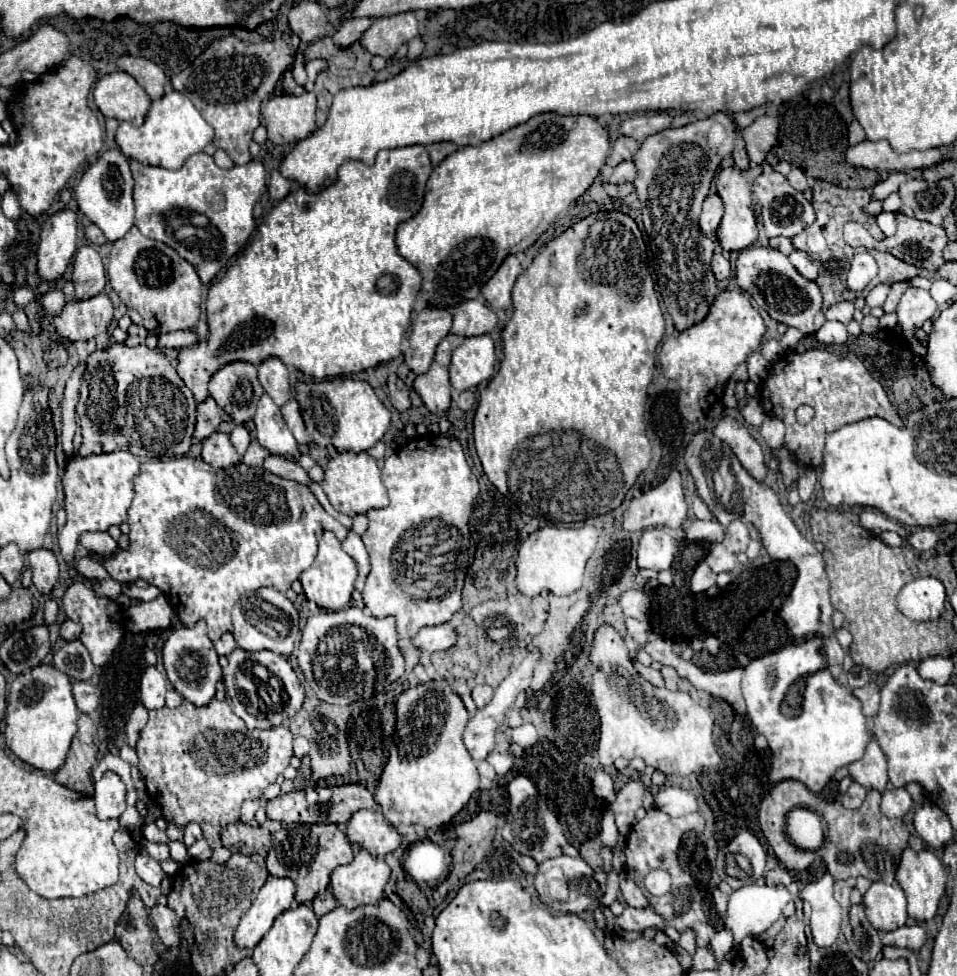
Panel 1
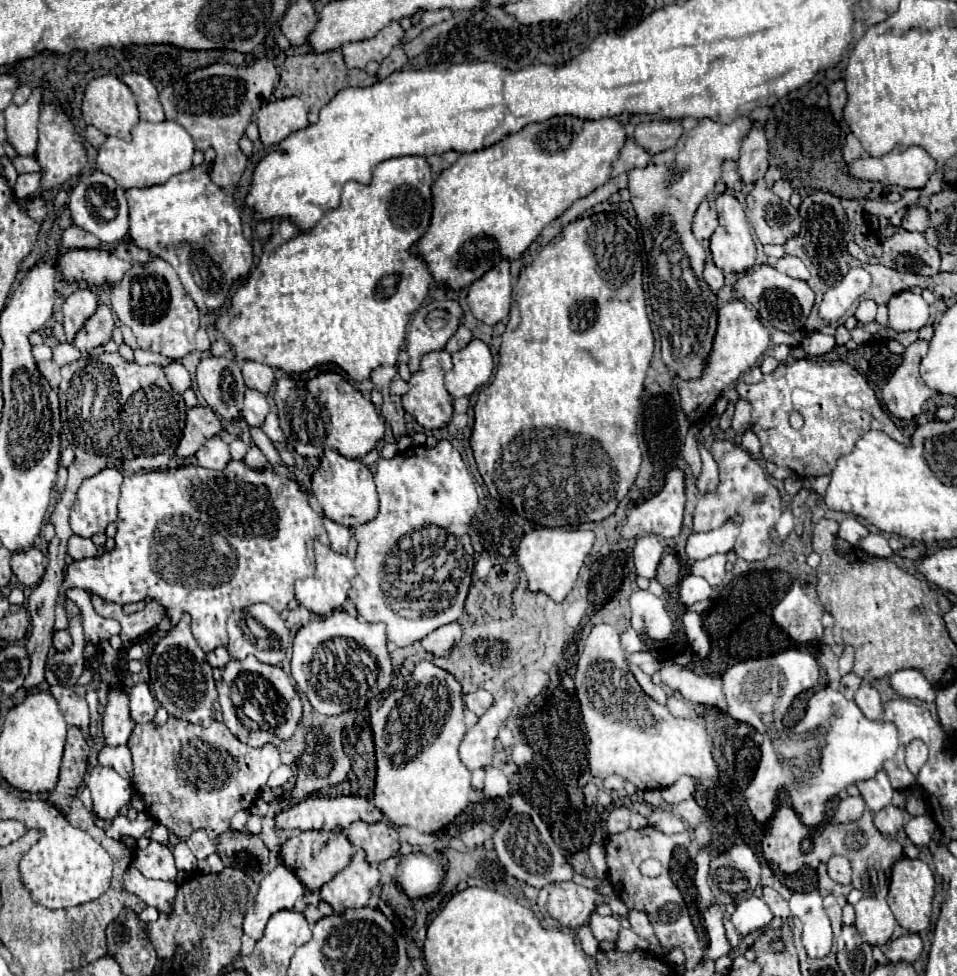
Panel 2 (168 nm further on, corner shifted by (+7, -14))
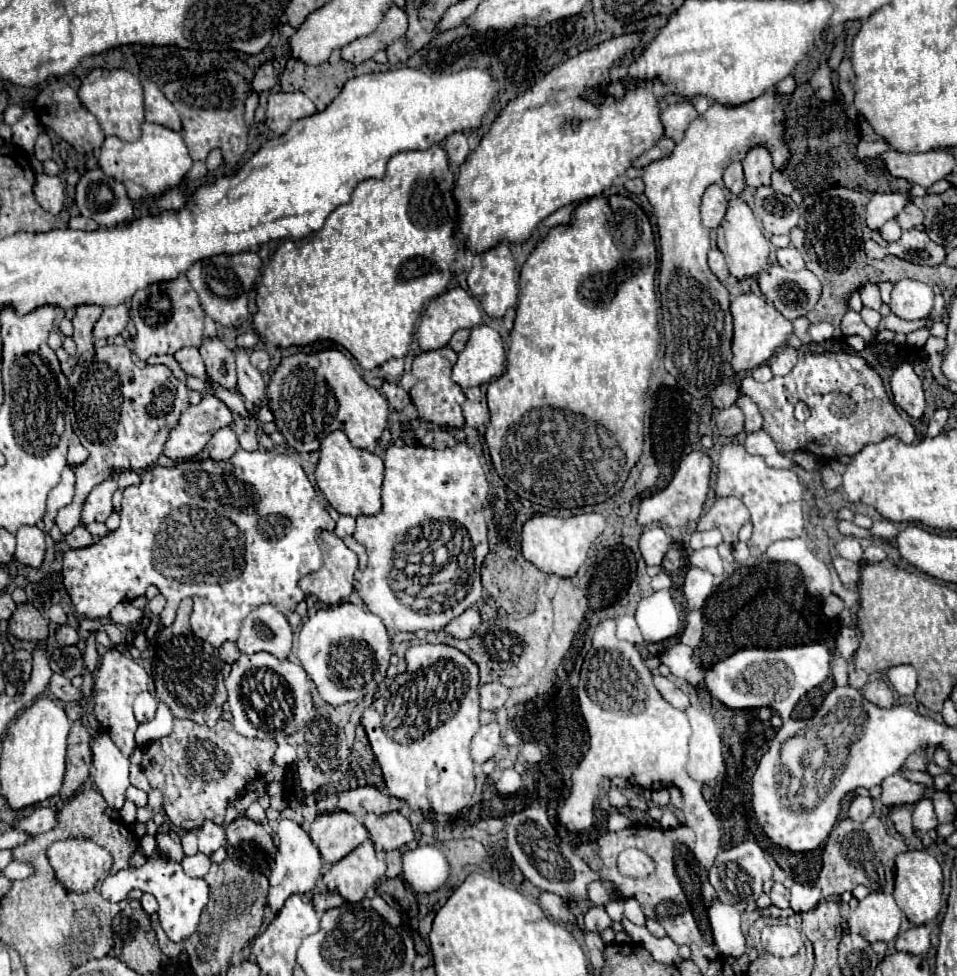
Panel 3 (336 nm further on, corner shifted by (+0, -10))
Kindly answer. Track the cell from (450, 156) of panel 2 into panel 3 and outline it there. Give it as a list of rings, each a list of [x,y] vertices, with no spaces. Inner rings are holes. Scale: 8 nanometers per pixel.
[[[455,133],[455,135],[449,135],[445,141],[443,141],[443,149],[447,151],[447,157],[449,157],[449,163],[451,167],[459,167],[467,153],[469,153],[469,147],[467,147],[467,137],[465,133]]]

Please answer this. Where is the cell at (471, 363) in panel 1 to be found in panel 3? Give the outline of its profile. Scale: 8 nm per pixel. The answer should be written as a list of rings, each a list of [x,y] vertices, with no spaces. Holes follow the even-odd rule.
[[[487,325],[471,329],[467,347],[453,367],[453,381],[467,389],[499,377],[505,369],[505,349],[499,333]]]

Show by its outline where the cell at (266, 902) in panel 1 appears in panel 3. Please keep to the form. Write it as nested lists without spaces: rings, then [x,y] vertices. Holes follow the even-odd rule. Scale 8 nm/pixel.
[[[281,821],[279,823],[279,849],[277,849],[277,855],[275,855],[275,865],[271,869],[271,875],[269,875],[269,893],[267,893],[267,909],[275,915],[287,897],[291,895],[305,895],[309,893],[313,887],[315,887],[315,881],[317,877],[321,875],[323,871],[323,861],[321,861],[321,855],[317,851],[317,847],[311,843],[307,831],[293,823],[293,821]]]

